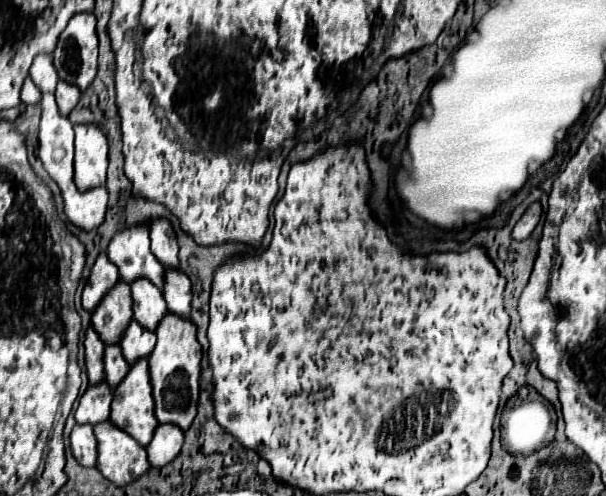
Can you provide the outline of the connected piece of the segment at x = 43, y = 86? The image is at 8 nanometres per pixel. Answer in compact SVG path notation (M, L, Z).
M37 56L31 70L29 70L31 80L39 86L39 90L45 92L55 92L55 86L59 82L59 76L55 74L55 66L51 62L51 56Z

